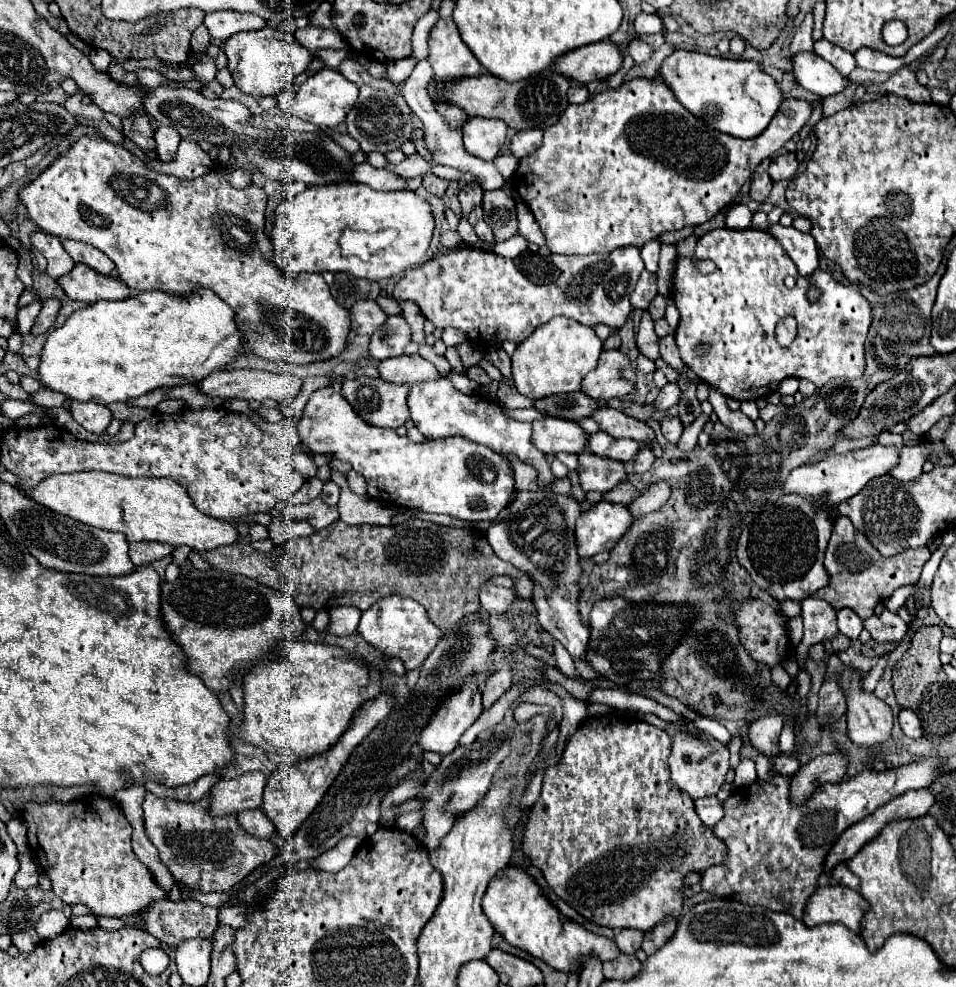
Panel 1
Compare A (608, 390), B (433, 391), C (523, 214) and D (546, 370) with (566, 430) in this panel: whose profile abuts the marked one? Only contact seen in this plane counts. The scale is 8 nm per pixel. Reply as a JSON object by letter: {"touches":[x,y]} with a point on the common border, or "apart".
{"A":"apart","B":{"touches":[535,446]},"C":"apart","D":"apart"}

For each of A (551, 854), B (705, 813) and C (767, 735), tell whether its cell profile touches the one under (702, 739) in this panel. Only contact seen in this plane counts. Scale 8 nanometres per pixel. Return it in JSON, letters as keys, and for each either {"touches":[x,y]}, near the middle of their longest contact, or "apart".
{"A":{"touches":[669,773]},"B":{"touches":[704,797]},"C":"apart"}

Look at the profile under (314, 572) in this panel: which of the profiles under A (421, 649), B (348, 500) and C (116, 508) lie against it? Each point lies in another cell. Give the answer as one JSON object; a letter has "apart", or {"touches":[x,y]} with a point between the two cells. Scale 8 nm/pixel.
{"A":{"touches":[416,602]},"B":{"touches":[363,523]},"C":{"touches":[220,546]}}

